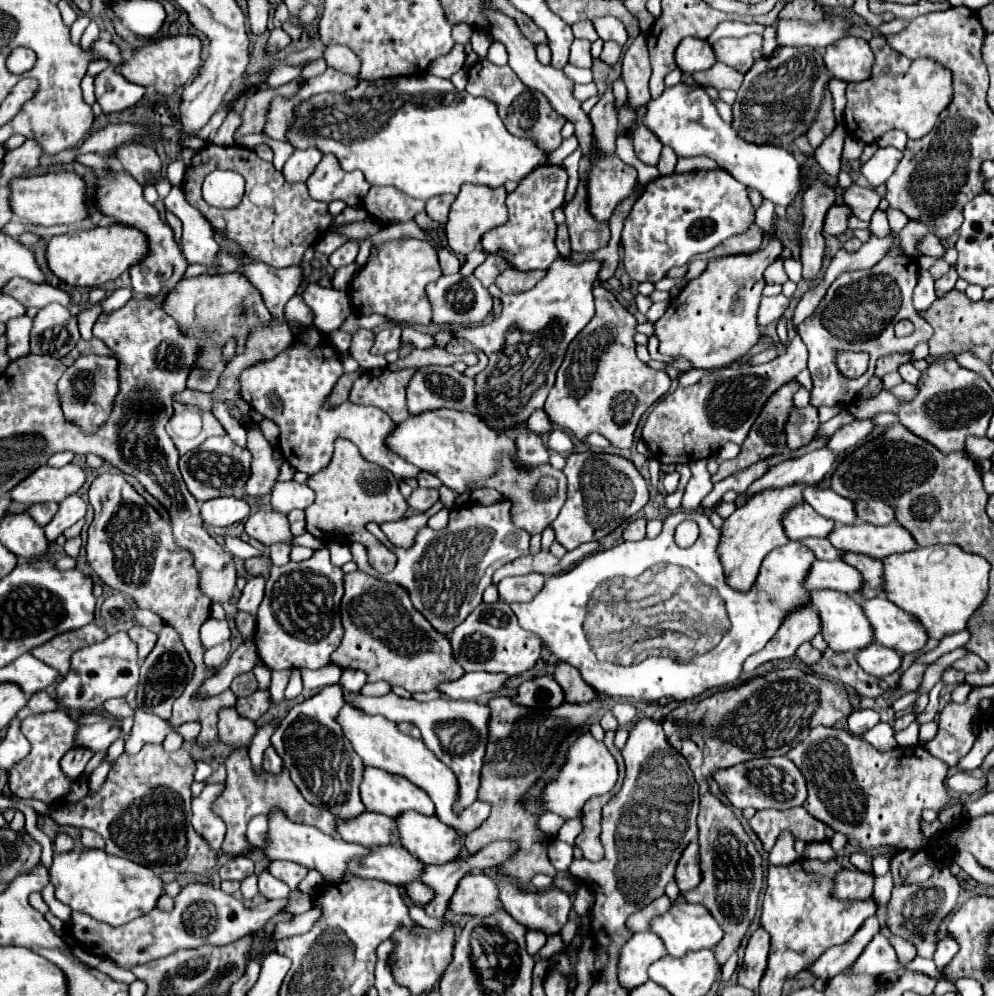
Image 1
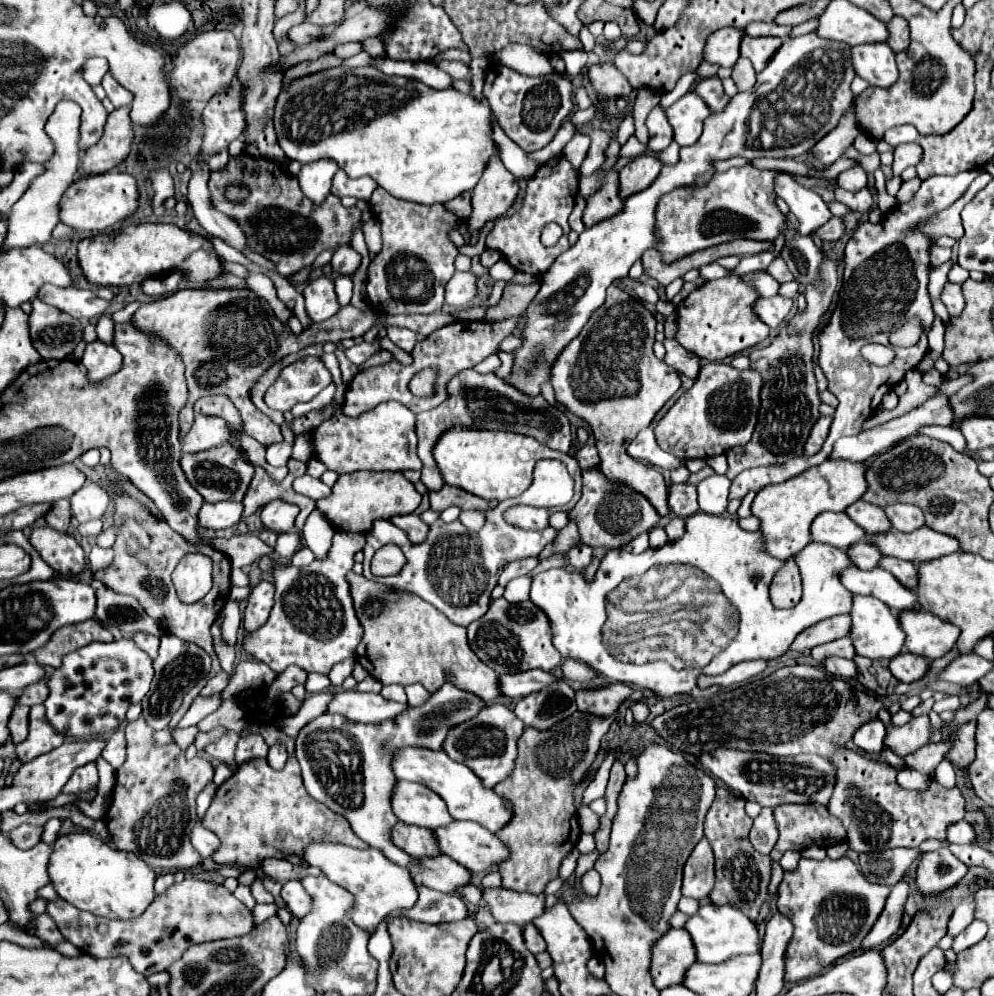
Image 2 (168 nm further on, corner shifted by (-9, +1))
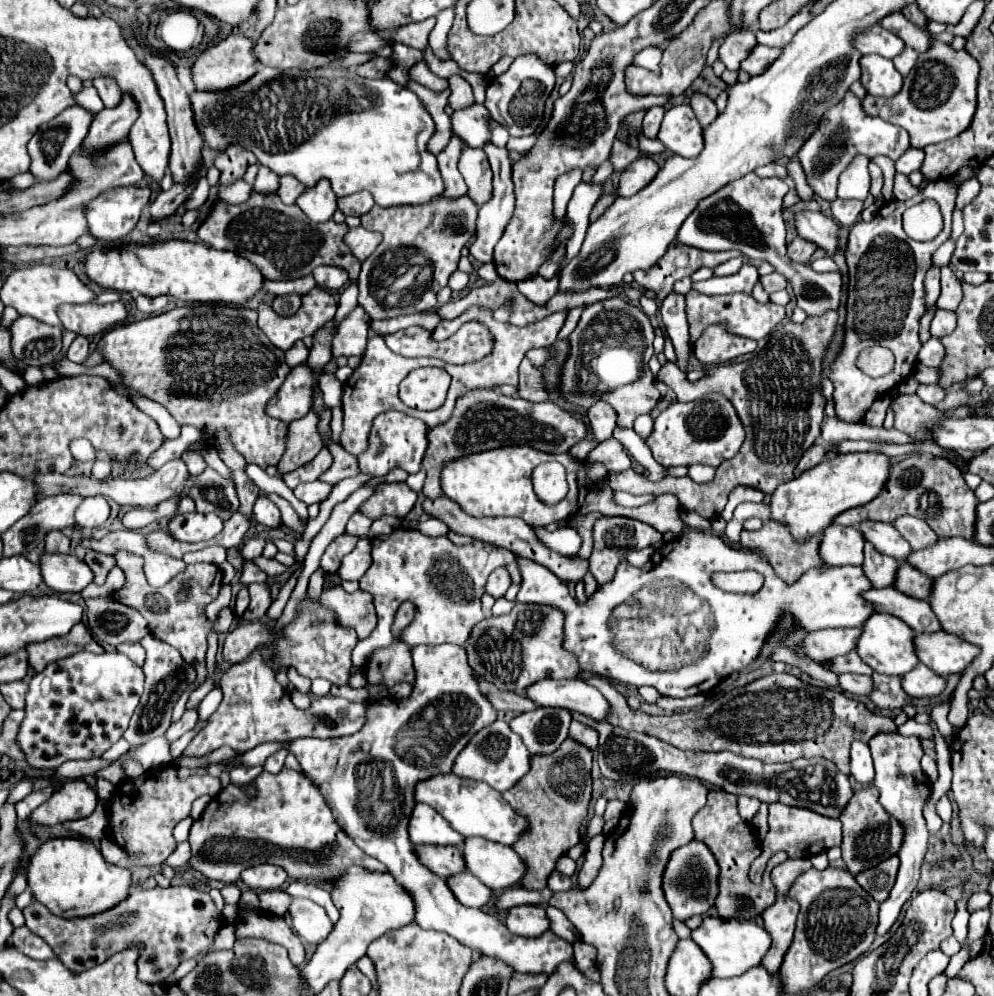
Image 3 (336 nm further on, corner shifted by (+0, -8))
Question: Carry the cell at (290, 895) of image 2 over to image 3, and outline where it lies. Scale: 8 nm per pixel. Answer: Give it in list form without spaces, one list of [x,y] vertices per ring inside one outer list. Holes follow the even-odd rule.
[[[292,898],[288,916],[294,932],[312,944],[326,940],[332,930],[332,922],[326,916],[326,910],[308,898]]]

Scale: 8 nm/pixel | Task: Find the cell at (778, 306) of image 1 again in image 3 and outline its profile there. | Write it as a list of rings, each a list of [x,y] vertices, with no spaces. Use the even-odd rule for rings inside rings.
[[[690,290],[686,294],[686,316],[690,324],[690,340],[694,342],[694,338],[698,338],[698,334],[702,334],[702,330],[708,324],[722,324],[732,334],[752,338],[752,340],[762,340],[774,330],[774,326],[778,326],[784,320],[786,314],[784,314],[784,306],[778,306],[774,302],[758,304],[754,298],[746,298],[744,294],[704,296],[704,294]]]

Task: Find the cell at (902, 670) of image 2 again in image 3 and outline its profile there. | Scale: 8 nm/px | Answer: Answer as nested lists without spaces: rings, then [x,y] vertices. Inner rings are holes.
[[[918,664],[914,666],[914,670],[906,672],[902,676],[902,688],[906,690],[908,696],[912,698],[928,698],[928,696],[936,696],[944,690],[946,680],[938,674],[934,674],[928,666]]]

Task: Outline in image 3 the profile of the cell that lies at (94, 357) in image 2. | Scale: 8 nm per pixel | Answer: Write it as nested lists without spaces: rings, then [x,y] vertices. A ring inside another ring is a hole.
[[[78,336],[78,338],[72,342],[70,350],[68,350],[68,360],[70,360],[70,362],[76,362],[76,364],[82,364],[82,362],[88,360],[88,356],[90,356],[88,338]]]

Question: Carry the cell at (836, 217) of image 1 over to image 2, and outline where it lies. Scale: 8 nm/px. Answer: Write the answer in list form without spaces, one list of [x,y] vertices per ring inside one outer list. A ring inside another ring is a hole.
[[[833,217],[831,221],[827,221],[823,227],[815,229],[811,233],[811,237],[819,237],[821,241],[837,241],[841,239],[841,235],[845,233],[845,227],[843,227],[843,221],[839,217]]]

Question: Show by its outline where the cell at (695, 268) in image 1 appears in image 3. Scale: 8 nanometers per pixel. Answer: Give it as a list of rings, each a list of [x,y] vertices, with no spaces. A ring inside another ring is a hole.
[[[734,258],[734,260],[730,260],[730,262],[724,262],[724,264],[716,266],[716,268],[714,268],[714,274],[716,274],[716,276],[728,276],[728,274],[738,272],[740,266],[742,266],[742,258]]]

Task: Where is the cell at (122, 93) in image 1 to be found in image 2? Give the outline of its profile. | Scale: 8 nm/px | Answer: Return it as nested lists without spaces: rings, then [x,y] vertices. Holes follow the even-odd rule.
[[[107,73],[105,77],[103,77],[103,89],[107,91],[107,97],[111,99],[111,103],[115,105],[115,107],[123,107],[123,105],[129,105],[131,101],[133,101],[133,95],[127,91],[127,89],[123,89],[115,79],[113,79],[113,75],[111,73]]]

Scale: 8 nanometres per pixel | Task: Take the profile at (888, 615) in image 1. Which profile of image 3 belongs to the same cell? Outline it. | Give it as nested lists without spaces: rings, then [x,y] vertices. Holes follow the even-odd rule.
[[[934,632],[934,634],[916,634],[914,652],[918,660],[926,664],[930,670],[934,670],[940,676],[948,676],[960,674],[978,654],[978,648],[954,634]]]

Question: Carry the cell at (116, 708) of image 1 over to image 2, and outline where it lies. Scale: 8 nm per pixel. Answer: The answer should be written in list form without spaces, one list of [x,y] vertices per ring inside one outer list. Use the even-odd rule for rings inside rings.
[[[139,717],[133,723],[127,723],[125,735],[127,735],[127,759],[117,769],[113,799],[109,803],[107,817],[105,817],[115,847],[121,851],[135,853],[139,859],[143,859],[153,869],[191,869],[195,867],[201,861],[201,857],[189,843],[189,833],[197,821],[195,799],[207,787],[207,783],[213,781],[213,773],[215,773],[213,765],[203,757],[195,757],[189,761],[177,745],[155,747],[153,737],[151,737],[153,731],[143,721],[143,717]]]

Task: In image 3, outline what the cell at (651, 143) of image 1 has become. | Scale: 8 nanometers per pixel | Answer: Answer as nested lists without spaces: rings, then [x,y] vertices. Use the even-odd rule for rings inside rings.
[[[652,106],[650,110],[646,110],[644,122],[642,122],[642,132],[646,138],[656,138],[658,130],[660,130],[660,122],[664,118],[664,110],[662,106]]]

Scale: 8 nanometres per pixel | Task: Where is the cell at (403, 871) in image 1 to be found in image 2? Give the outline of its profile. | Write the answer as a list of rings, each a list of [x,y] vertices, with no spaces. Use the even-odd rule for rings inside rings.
[[[447,855],[423,859],[421,867],[411,869],[411,877],[419,885],[429,885],[431,889],[443,891],[443,893],[459,893],[461,887],[469,885],[473,879],[473,873],[453,861]]]

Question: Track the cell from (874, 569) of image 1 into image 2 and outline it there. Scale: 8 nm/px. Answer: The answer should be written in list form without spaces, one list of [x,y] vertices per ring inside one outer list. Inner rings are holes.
[[[885,557],[885,559],[881,559],[879,567],[883,567],[889,573],[893,573],[895,577],[899,577],[899,581],[907,589],[917,589],[917,565],[915,563],[895,559],[895,557]]]

